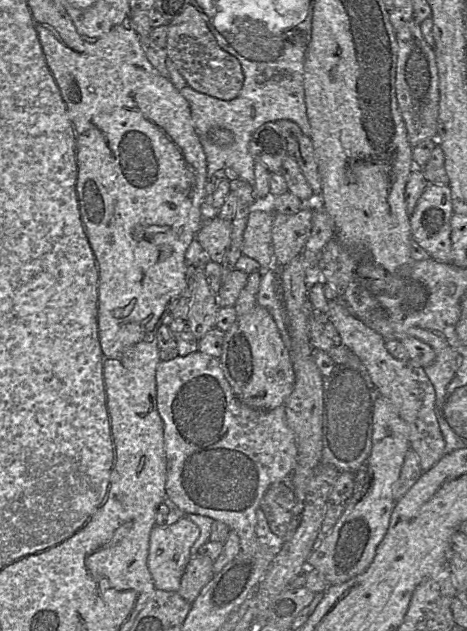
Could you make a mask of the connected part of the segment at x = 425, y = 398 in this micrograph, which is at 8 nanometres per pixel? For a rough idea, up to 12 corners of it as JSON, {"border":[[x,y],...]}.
{"border":[[335,300],[340,344],[409,427],[423,472],[445,454],[425,369],[395,359],[383,337]]}

